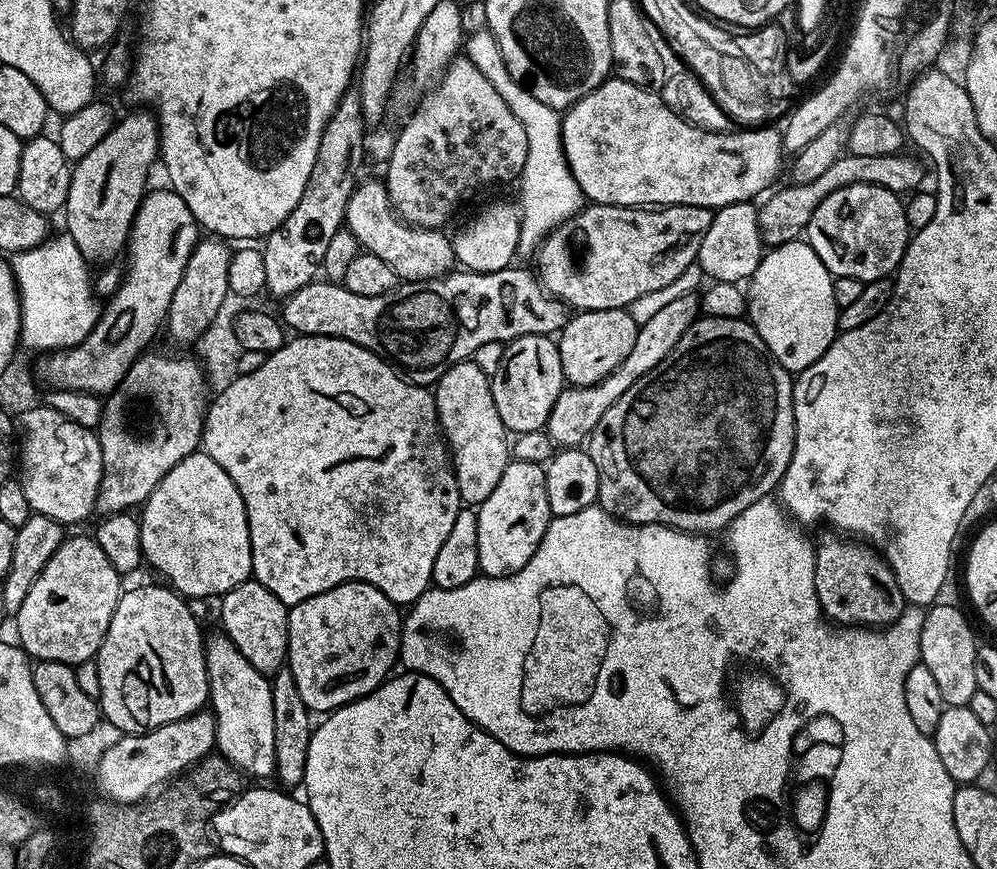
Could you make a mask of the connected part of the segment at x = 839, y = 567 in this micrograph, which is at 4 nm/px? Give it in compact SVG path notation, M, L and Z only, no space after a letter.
M836 534L828 535L832 536L826 537L820 545L817 543L814 548L814 586L821 613L836 626L880 630L893 624L903 614L906 601L887 560L867 543L857 542L852 538L841 538Z

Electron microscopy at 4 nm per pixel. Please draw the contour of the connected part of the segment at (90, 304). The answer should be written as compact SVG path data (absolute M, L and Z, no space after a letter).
M60 233L60 236L53 235L39 244L37 247L32 247L30 250L20 251L13 253L9 261L9 268L12 269L12 276L15 278L16 288L19 290L20 296L20 344L23 347L33 348L34 351L40 352L39 354L47 354L57 351L58 344L56 340L60 340L59 347L61 349L73 348L77 342L84 340L90 334L90 330L98 322L102 311L101 301L98 299L96 290L94 287L94 276L90 274L90 265L85 257L78 250L78 246L75 246L74 240L67 236L67 233Z

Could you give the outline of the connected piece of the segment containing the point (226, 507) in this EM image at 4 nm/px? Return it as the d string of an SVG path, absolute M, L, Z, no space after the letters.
M204 451L191 452L164 475L139 509L138 519L146 564L161 572L181 597L222 598L252 576L250 530L242 494L230 474Z

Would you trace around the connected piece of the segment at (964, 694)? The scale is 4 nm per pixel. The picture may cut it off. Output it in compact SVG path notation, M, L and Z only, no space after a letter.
M937 602L927 609L922 634L920 635L920 660L926 670L934 673L938 690L942 694L945 705L953 708L963 708L978 690L974 678L974 658L978 639L972 633L968 620L960 608L952 604Z

